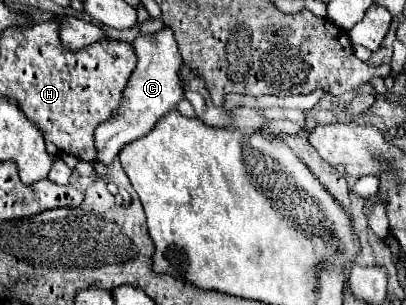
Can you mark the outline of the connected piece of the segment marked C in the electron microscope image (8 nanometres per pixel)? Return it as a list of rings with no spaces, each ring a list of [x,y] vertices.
[[[168,27],[154,35],[140,35],[134,41],[134,49],[138,55],[138,65],[126,83],[122,91],[120,105],[116,107],[114,115],[100,123],[94,133],[94,145],[96,145],[96,161],[102,165],[110,165],[118,153],[124,149],[124,145],[144,137],[160,117],[174,111],[176,105],[184,99],[184,79],[182,75],[182,57],[176,45],[176,39]]]

